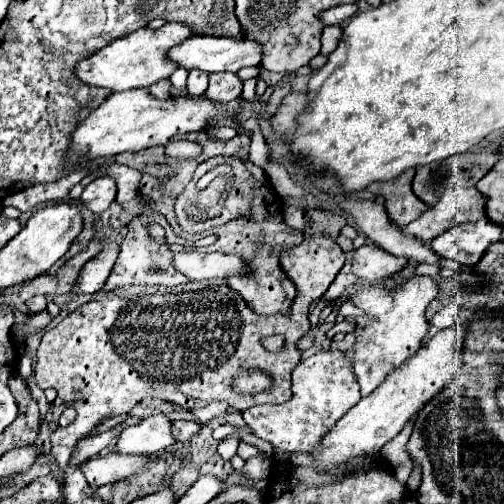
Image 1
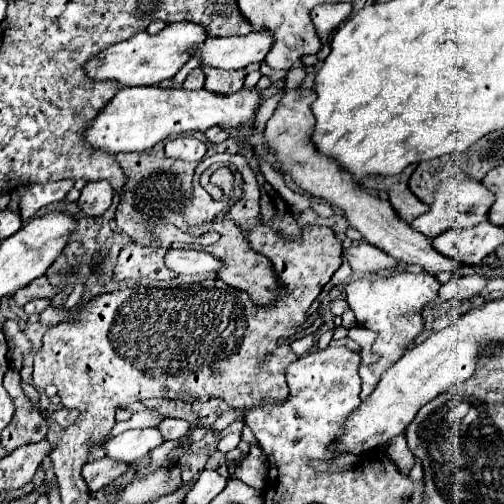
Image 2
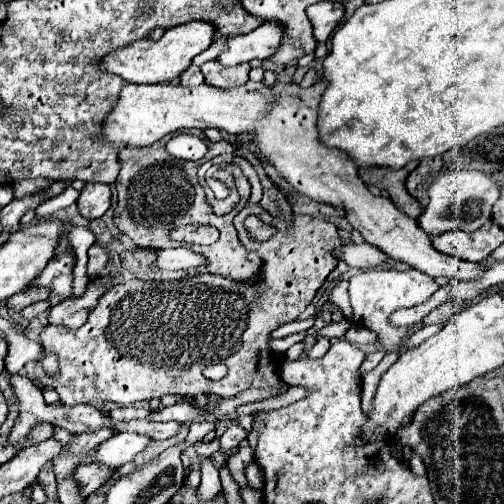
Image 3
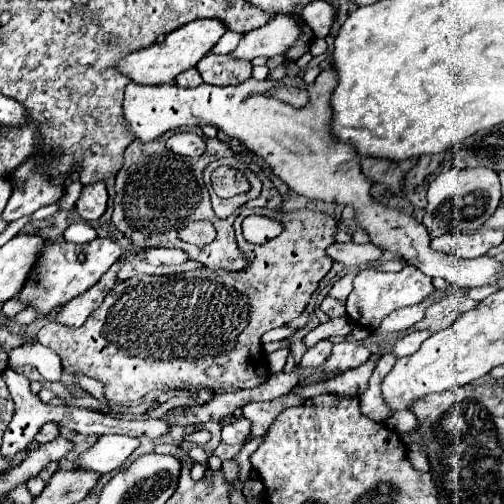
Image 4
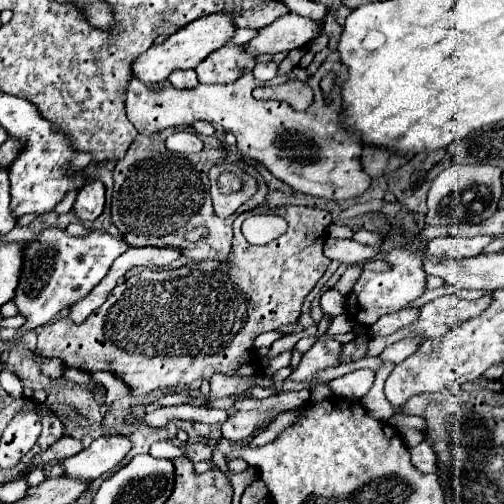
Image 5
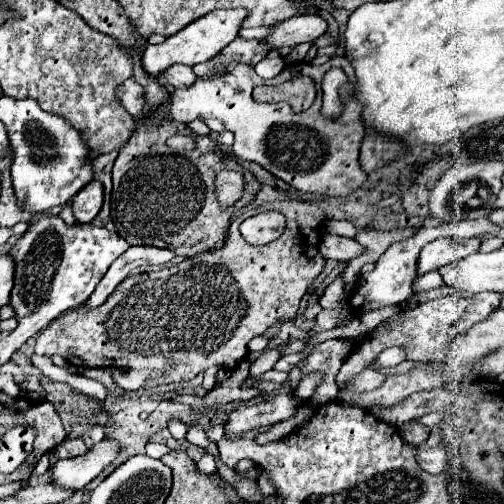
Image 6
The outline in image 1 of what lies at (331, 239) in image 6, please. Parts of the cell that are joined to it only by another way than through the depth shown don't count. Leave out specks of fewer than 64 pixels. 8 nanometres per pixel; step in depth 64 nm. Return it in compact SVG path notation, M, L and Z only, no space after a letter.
M364 244L354 250L352 254L352 270L358 278L370 282L382 282L390 274L402 270L406 266L404 258L392 256L378 248L376 244Z

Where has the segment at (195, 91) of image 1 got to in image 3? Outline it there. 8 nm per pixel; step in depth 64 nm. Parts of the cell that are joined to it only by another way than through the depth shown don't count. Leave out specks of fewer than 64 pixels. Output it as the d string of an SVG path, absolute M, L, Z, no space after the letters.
M190 66L186 72L180 74L180 84L182 86L200 86L204 82L204 76L198 66Z

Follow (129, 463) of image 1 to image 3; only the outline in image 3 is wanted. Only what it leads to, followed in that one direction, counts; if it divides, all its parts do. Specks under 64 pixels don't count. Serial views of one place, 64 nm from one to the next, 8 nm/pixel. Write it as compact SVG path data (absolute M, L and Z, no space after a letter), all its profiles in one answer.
M80 464L74 470L74 480L78 482L80 488L80 496L86 498L88 494L92 494L94 490L98 490L110 476L114 474L114 470L110 468L100 468L100 464Z

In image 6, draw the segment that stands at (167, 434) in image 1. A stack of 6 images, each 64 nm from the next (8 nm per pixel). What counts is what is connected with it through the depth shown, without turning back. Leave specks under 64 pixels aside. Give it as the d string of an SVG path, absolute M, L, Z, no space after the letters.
M102 440L94 448L90 448L88 454L70 458L70 460L58 460L50 468L52 484L66 488L66 490L80 490L88 482L92 482L118 454L118 444L110 440Z

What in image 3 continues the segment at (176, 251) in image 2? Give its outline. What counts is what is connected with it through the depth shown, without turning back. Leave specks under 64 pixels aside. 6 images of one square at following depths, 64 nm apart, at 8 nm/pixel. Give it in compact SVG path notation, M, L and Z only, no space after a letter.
M170 248L170 250L156 250L156 266L166 270L180 270L180 268L198 268L204 266L204 256L194 254L188 248Z

